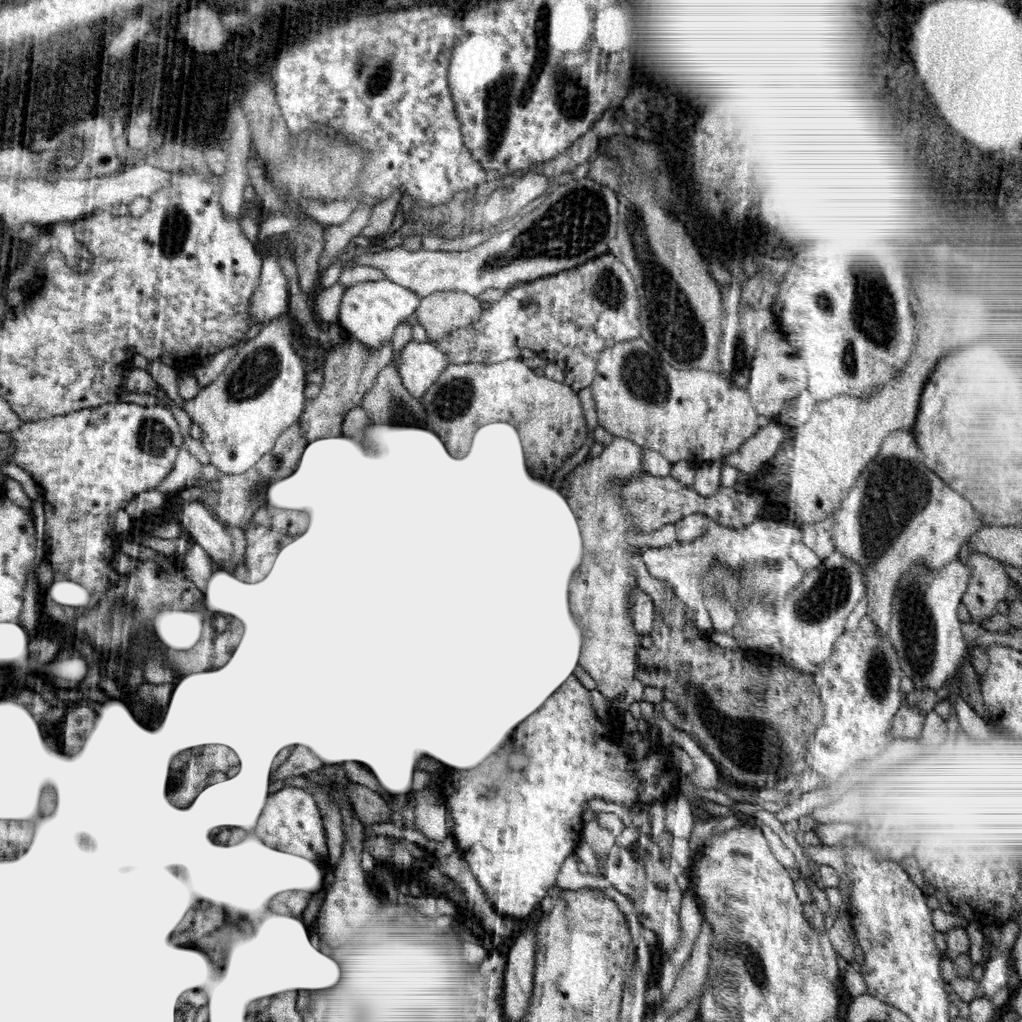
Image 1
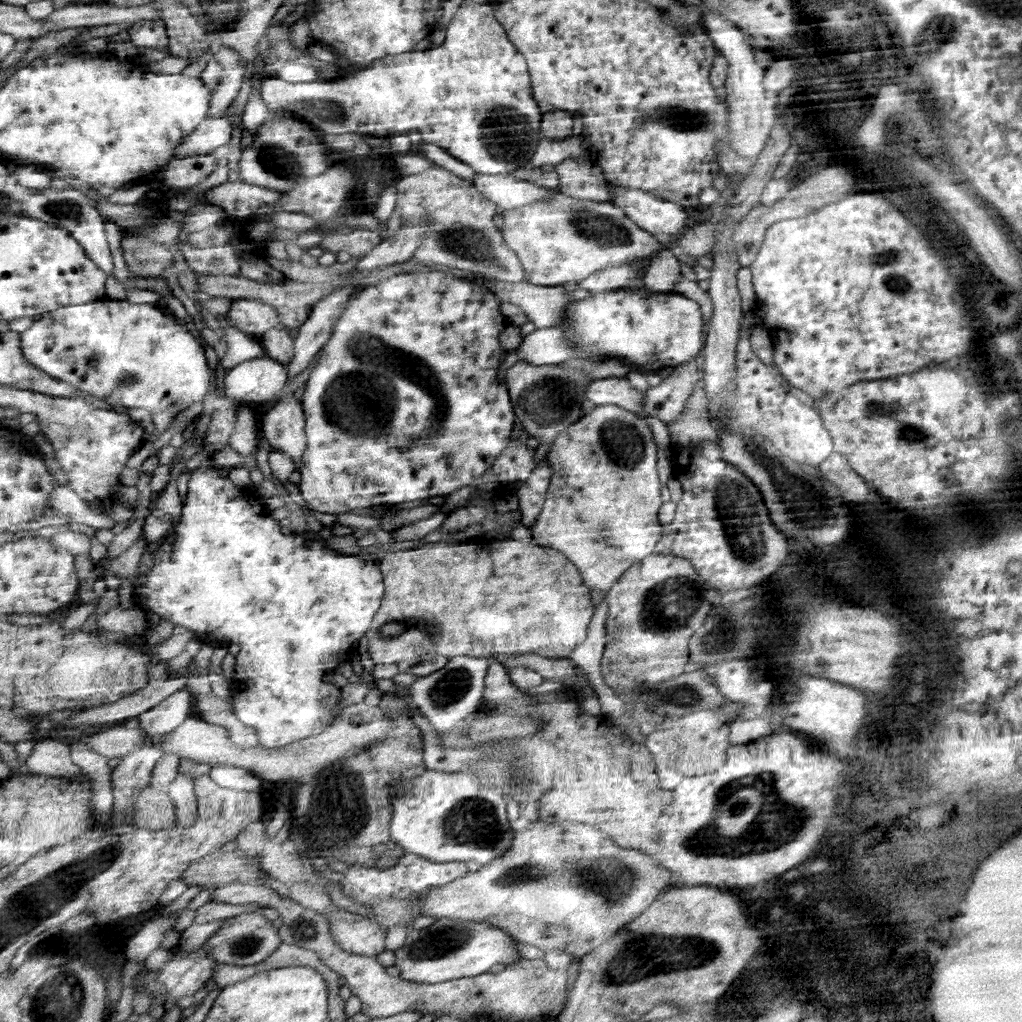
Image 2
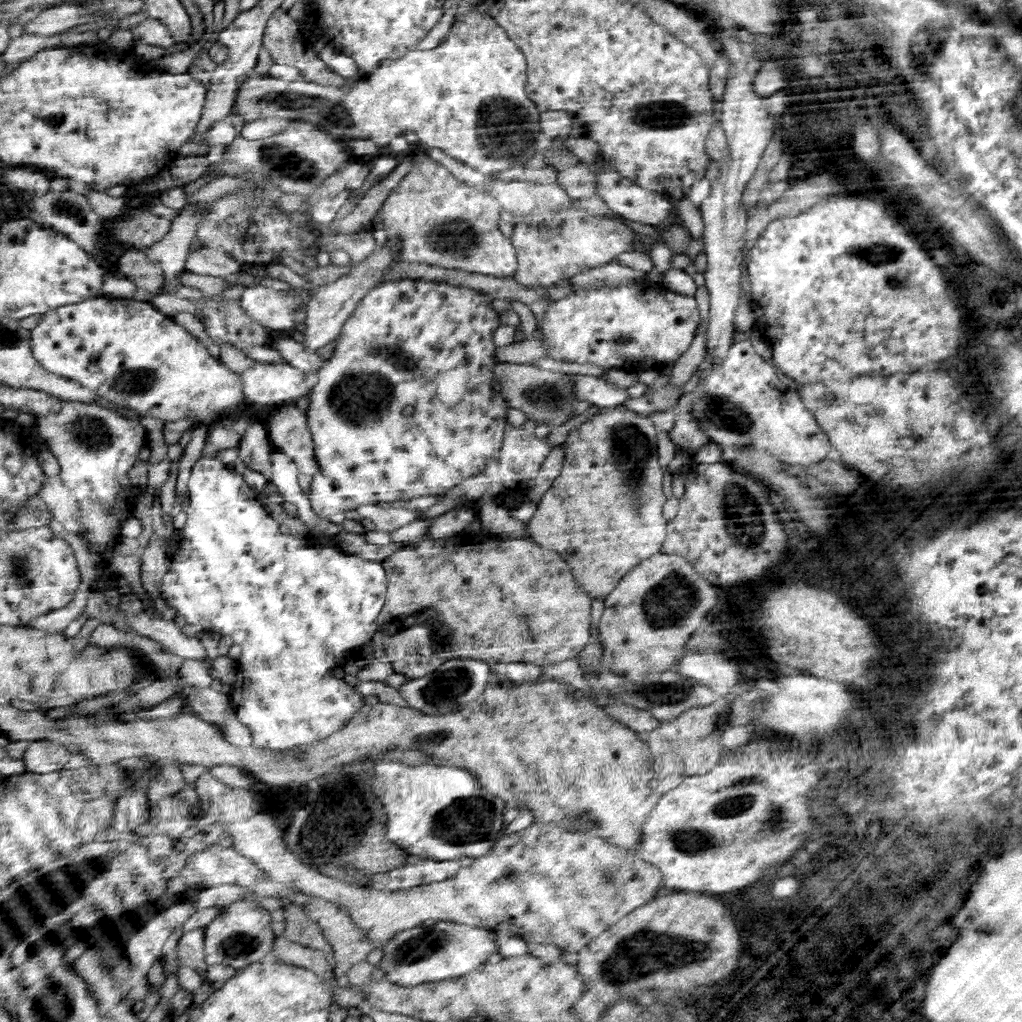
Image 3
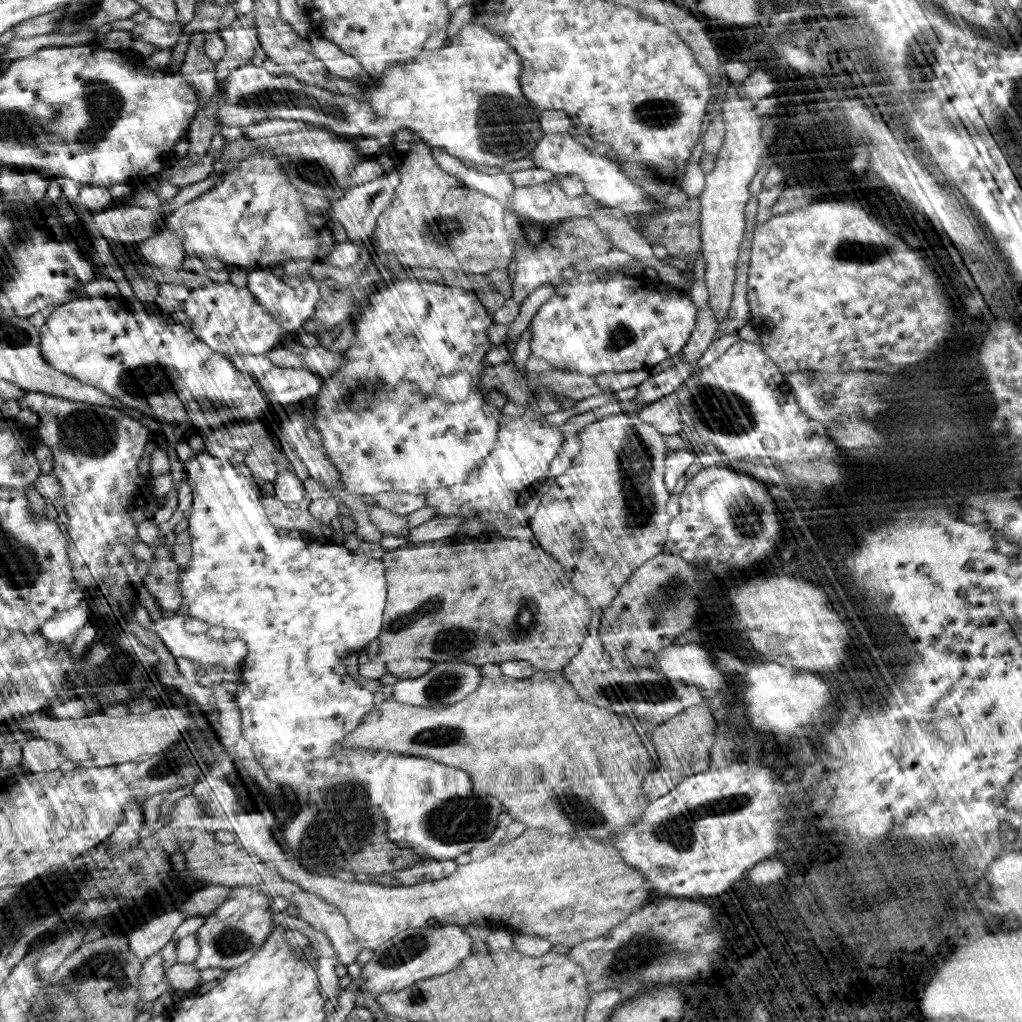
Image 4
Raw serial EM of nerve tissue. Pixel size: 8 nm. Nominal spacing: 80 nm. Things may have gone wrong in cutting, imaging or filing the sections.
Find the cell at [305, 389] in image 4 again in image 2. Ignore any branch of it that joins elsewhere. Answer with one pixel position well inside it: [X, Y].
[257, 382]

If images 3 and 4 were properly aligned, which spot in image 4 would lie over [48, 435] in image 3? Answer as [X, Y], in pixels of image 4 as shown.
[48, 435]

